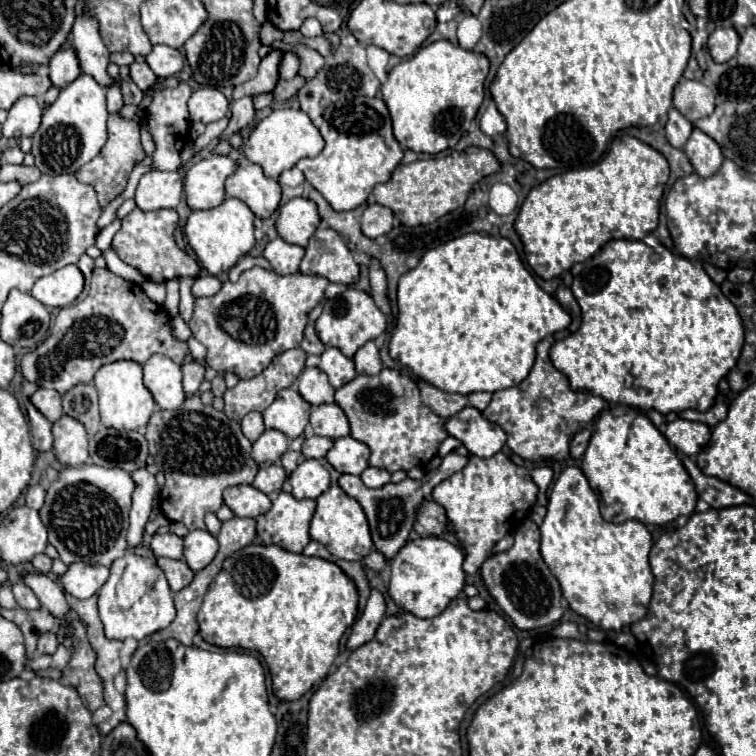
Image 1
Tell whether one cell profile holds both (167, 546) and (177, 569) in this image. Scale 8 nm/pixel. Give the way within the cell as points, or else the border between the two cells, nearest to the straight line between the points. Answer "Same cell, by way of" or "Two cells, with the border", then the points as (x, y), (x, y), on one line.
Two cells, with the border (158, 559), (160, 557), (175, 560), (184, 559)

